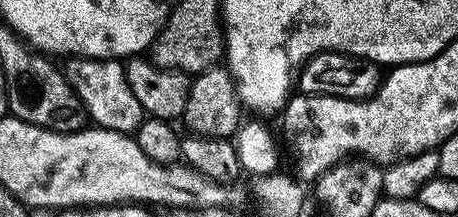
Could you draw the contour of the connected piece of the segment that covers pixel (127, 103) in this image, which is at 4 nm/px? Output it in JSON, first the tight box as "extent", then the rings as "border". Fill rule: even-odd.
{"extent":[65,57,146,132],"border":[[[70,57],[65,63],[66,80],[70,82],[71,89],[78,94],[82,110],[86,112],[91,124],[112,129],[114,132],[137,132],[146,114],[140,101],[133,96],[132,89],[129,89],[125,66],[119,60]]]}

